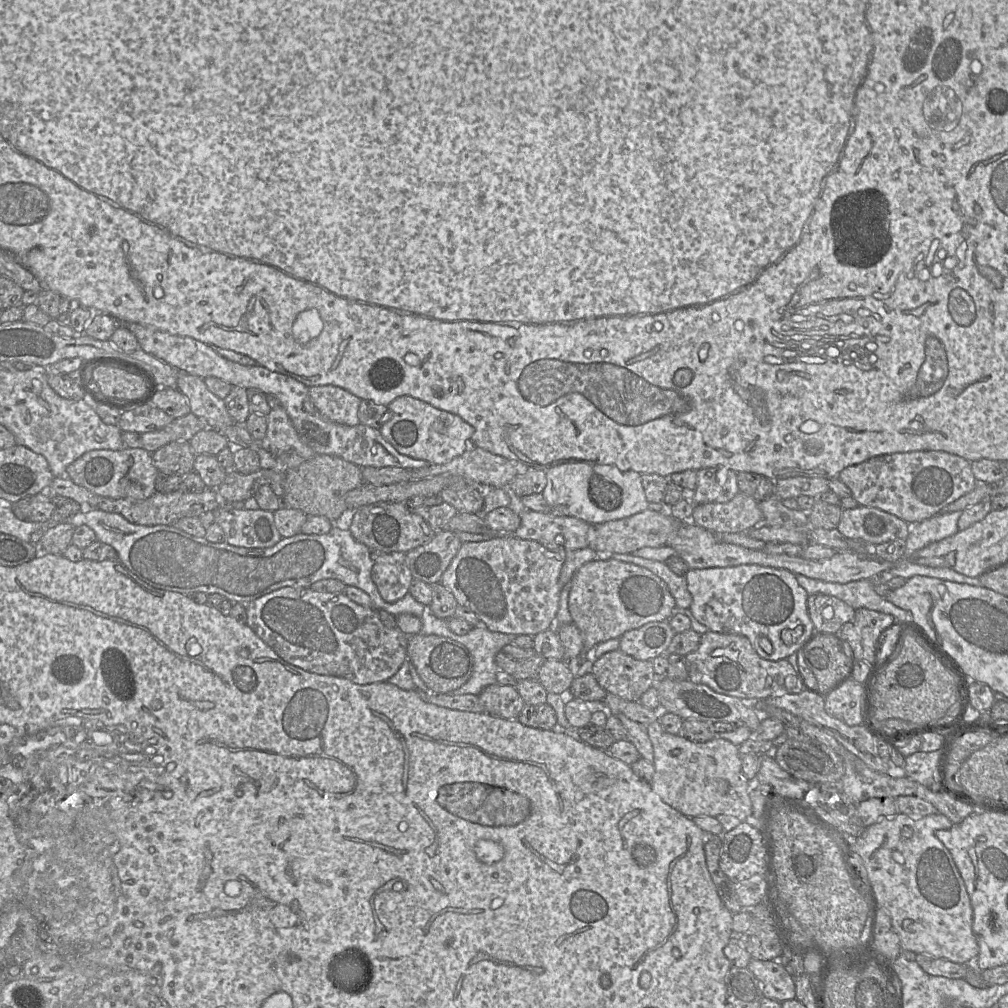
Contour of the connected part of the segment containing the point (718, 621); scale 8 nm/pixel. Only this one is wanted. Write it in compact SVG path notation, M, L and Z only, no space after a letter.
M757 564L730 567L689 569L685 575L692 596L690 611L698 622L710 631L738 634L747 637L757 654L770 661L787 659L810 641L815 630L809 617L809 594L799 585L796 575L789 570Z

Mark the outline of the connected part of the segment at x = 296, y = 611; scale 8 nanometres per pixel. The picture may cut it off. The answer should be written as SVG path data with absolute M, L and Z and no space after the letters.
M283 587L247 605L246 624L279 657L303 670L340 676L356 684L386 682L400 669L407 656L408 636L398 627L386 627L377 610L350 600L343 592L319 592L308 587Z

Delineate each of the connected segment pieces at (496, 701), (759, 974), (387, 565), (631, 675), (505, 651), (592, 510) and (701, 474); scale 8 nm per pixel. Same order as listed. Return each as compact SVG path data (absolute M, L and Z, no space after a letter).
M498 683L477 694L485 713L505 719L517 719L525 703L515 687Z
M752 958L748 969L759 980L763 997L779 1002L796 998L794 977L778 960Z
M404 552L379 556L373 563L371 577L381 597L389 603L403 598L409 592L414 579Z
M619 649L597 659L592 674L607 693L626 701L639 701L658 679L651 660L637 660Z
M513 643L505 645L495 657L498 670L512 675L517 681L537 679L544 660L533 648L522 649Z
M579 461L548 469L547 484L541 494L551 507L591 525L598 525L612 517L601 512L598 498L588 499L586 484L592 475L591 465L594 464Z
M710 467L697 471L698 481L693 493L687 494L694 505L725 503L739 491L737 472L726 467Z

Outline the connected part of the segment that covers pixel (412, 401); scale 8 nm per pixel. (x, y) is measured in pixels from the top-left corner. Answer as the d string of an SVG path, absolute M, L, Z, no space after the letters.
M400 396L387 407L387 416L379 431L401 454L430 464L444 464L462 455L471 445L474 428L457 414L411 396Z

